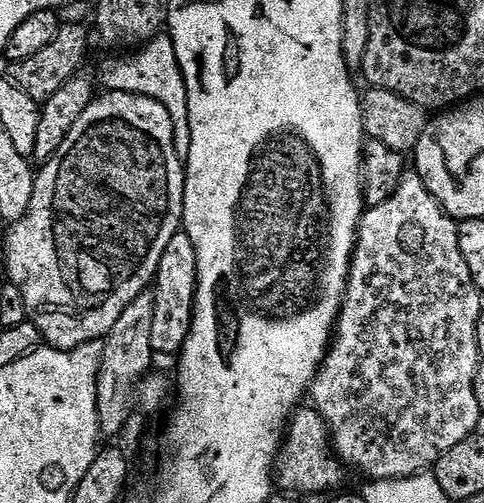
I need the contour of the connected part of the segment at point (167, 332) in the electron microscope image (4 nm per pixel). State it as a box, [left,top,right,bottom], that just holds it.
[150,230,198,357]

